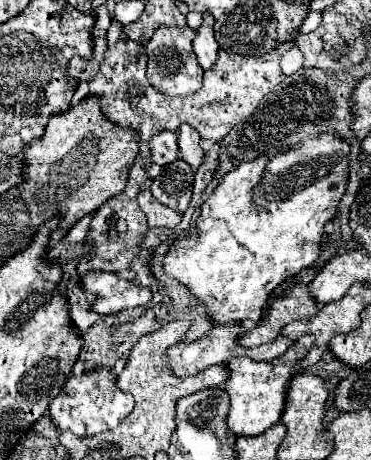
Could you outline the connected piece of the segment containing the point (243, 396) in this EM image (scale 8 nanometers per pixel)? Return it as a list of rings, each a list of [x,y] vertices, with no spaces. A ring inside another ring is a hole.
[[[301,336],[297,342],[283,352],[283,356],[277,356],[271,362],[255,362],[249,358],[231,358],[223,366],[229,370],[229,378],[225,384],[225,392],[229,396],[229,412],[227,412],[227,428],[239,438],[239,436],[259,436],[267,428],[275,426],[281,418],[283,404],[285,404],[285,390],[291,380],[293,366],[309,352],[313,346],[313,336]]]

